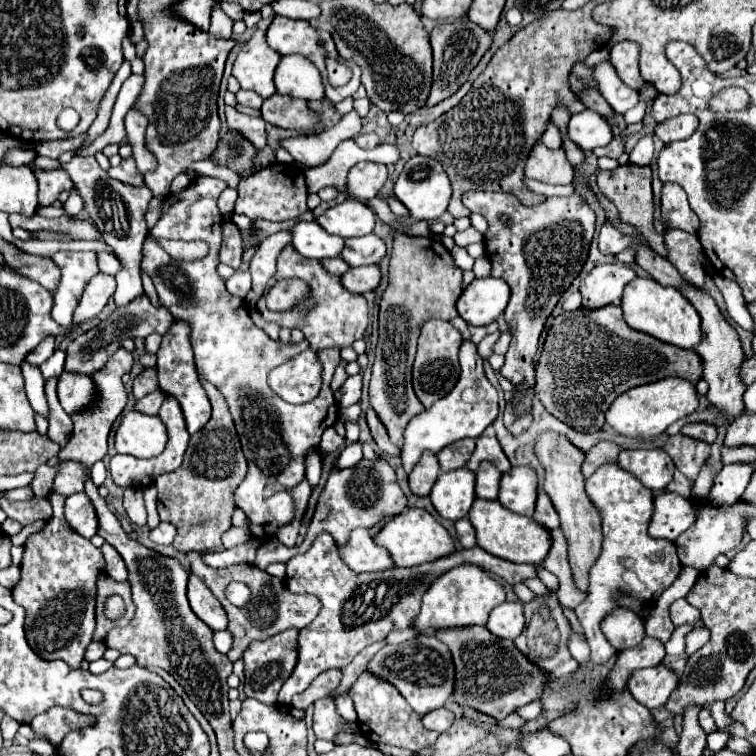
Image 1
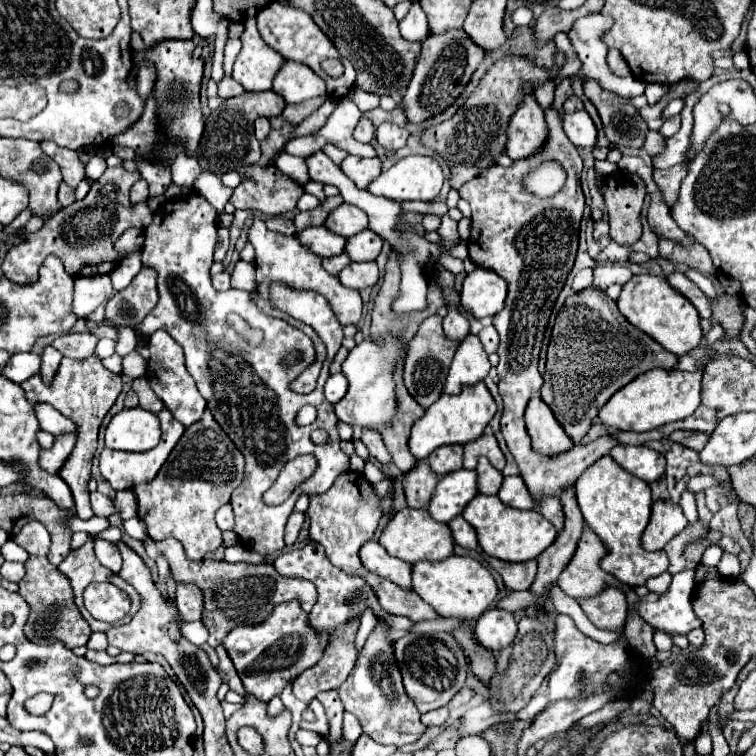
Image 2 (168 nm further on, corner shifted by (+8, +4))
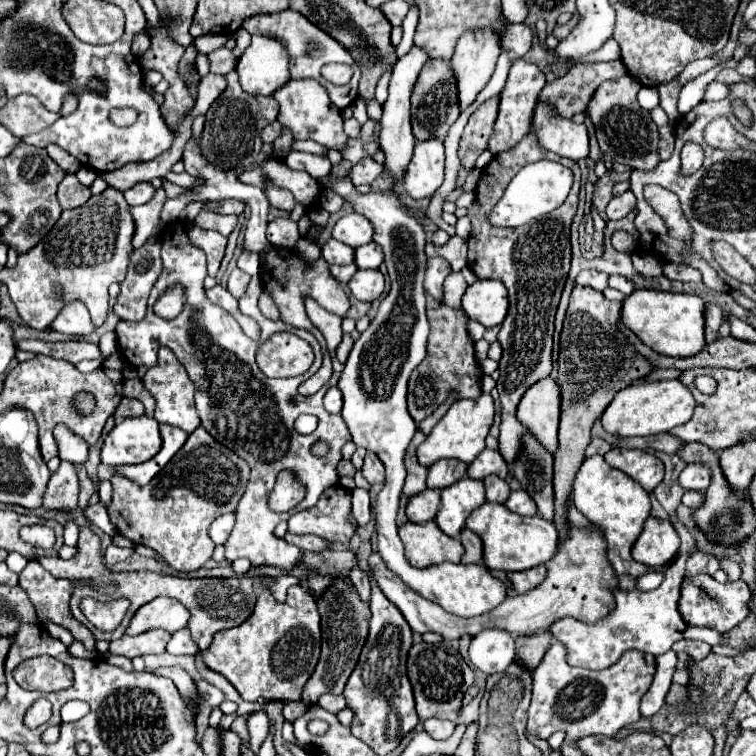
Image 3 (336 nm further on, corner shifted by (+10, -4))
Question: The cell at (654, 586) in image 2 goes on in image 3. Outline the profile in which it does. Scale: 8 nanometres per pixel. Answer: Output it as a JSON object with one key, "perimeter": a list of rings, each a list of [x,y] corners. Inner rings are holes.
{"perimeter":[[[650,571],[650,573],[646,573],[646,575],[642,575],[642,577],[638,579],[638,589],[646,589],[646,591],[648,591],[648,589],[656,589],[656,587],[660,587],[662,579],[664,579],[662,573]]]}

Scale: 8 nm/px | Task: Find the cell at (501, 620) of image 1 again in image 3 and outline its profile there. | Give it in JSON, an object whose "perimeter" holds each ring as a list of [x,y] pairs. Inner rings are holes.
{"perimeter":[[[486,629],[470,643],[470,661],[486,675],[504,673],[514,661],[514,639],[508,631]]]}

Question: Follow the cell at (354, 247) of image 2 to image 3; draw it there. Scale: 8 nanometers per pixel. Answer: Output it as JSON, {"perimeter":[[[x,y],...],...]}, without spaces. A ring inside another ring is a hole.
{"perimeter":[[[368,243],[356,249],[356,265],[358,269],[378,269],[384,261],[384,253],[376,243]]]}

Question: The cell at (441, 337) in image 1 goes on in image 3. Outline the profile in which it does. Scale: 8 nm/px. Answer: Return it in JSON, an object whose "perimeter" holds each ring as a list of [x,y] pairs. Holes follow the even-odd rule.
{"perimeter":[[[438,305],[436,309],[426,309],[430,321],[430,337],[428,337],[428,355],[414,369],[408,381],[408,411],[416,423],[432,415],[436,407],[440,407],[450,393],[456,393],[456,399],[480,397],[480,381],[482,369],[474,355],[474,341],[468,335],[466,323],[468,317],[462,309],[452,309],[446,305]]]}

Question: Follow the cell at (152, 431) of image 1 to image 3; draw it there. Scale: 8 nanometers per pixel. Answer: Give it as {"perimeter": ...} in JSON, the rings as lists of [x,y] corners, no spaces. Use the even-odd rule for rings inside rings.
{"perimeter":[[[130,417],[120,421],[104,439],[100,461],[110,467],[138,465],[160,451],[162,439],[154,417]]]}

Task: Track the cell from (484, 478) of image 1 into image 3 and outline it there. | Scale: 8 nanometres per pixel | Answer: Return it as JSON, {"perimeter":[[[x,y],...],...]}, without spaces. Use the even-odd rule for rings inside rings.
{"perimeter":[[[488,475],[484,479],[484,485],[486,485],[486,499],[488,501],[504,503],[510,495],[510,485],[506,481],[502,481],[500,477],[496,477],[496,475]]]}

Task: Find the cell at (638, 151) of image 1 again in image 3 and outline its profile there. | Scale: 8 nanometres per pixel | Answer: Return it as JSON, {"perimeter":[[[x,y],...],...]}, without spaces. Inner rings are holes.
{"perimeter":[[[732,58],[726,63],[722,63],[712,68],[710,71],[696,77],[694,81],[686,83],[686,85],[682,87],[680,99],[678,99],[678,111],[680,111],[680,115],[686,115],[690,109],[694,109],[694,107],[704,99],[707,85],[716,78],[716,75],[718,75],[722,69],[734,69],[738,64],[739,61]]]}

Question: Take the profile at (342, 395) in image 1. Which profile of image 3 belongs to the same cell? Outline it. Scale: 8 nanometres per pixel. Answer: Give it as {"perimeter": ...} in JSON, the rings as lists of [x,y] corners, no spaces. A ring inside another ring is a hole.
{"perimeter":[[[330,387],[324,395],[324,409],[328,413],[340,413],[342,411],[342,395],[338,387]]]}

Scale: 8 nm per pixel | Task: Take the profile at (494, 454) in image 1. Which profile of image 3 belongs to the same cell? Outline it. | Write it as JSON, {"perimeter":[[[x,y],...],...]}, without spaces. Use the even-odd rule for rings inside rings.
{"perimeter":[[[484,449],[482,455],[478,455],[478,459],[468,465],[468,477],[472,479],[484,479],[486,475],[498,475],[500,479],[506,479],[508,473],[510,465],[494,449]]]}

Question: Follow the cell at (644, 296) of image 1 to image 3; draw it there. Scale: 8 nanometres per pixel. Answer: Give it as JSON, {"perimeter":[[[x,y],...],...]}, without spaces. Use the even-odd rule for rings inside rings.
{"perimeter":[[[638,289],[624,299],[620,317],[622,323],[656,353],[668,357],[692,357],[698,351],[702,351],[702,347],[706,345],[704,311],[706,311],[706,301],[698,295]]]}

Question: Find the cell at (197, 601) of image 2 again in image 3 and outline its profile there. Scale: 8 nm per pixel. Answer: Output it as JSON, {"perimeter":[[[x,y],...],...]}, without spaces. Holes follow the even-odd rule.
{"perimeter":[[[156,597],[136,611],[126,629],[126,635],[138,635],[150,629],[164,629],[174,635],[186,627],[188,619],[190,613],[186,613],[186,607],[180,601],[170,597]]]}

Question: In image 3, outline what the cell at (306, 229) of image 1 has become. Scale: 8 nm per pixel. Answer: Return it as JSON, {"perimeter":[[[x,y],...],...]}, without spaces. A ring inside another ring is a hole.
{"perimeter":[[[330,239],[322,247],[322,257],[330,265],[350,265],[350,263],[354,263],[354,249],[340,243],[340,241],[336,241],[336,239]]]}

